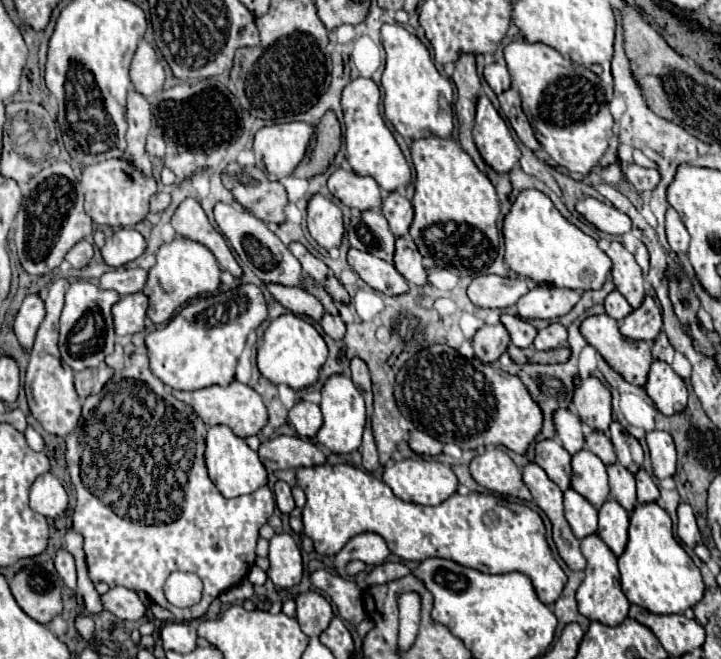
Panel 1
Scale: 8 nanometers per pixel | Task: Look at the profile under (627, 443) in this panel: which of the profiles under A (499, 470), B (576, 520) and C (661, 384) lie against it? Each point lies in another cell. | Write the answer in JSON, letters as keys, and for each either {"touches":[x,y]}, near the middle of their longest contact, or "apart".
{"A":"apart","B":"apart","C":"apart"}

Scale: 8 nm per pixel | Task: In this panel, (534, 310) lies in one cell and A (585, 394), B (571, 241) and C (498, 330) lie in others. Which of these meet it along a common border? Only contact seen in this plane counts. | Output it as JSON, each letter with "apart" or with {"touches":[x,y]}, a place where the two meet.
{"A":"apart","B":{"touches":[557,286]},"C":"apart"}

